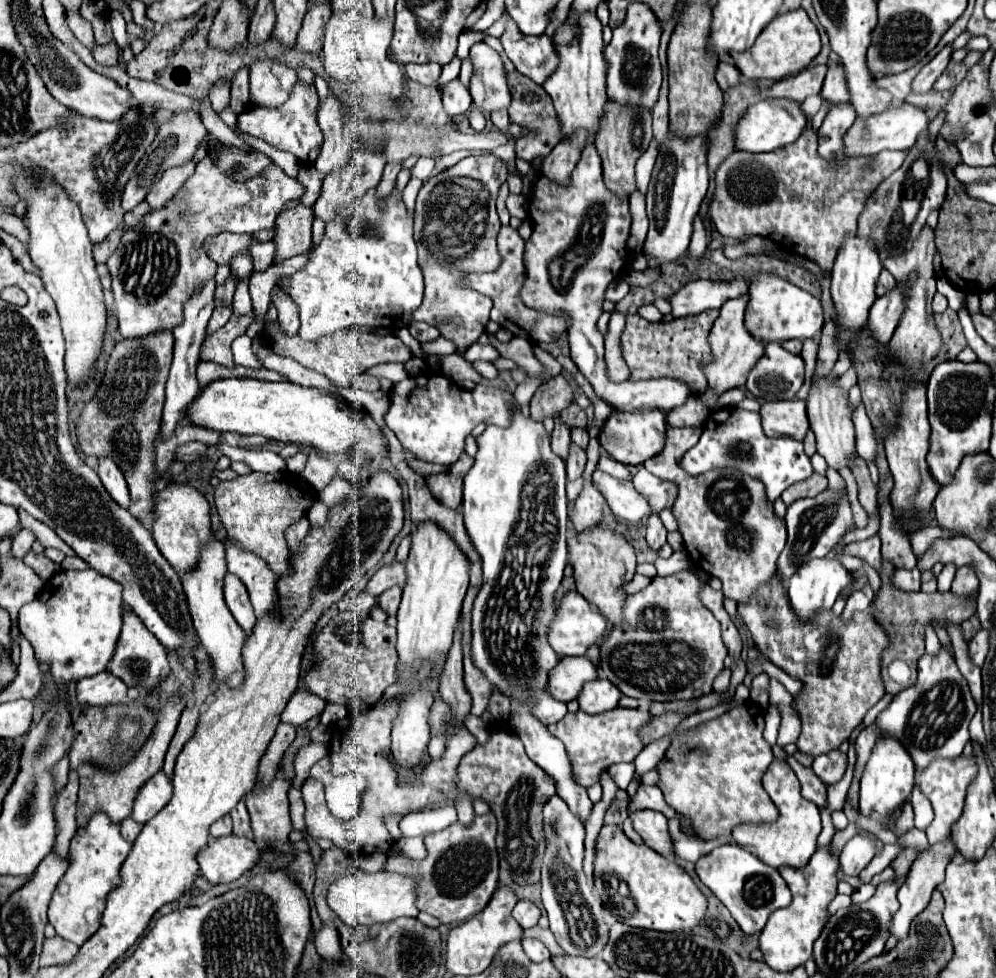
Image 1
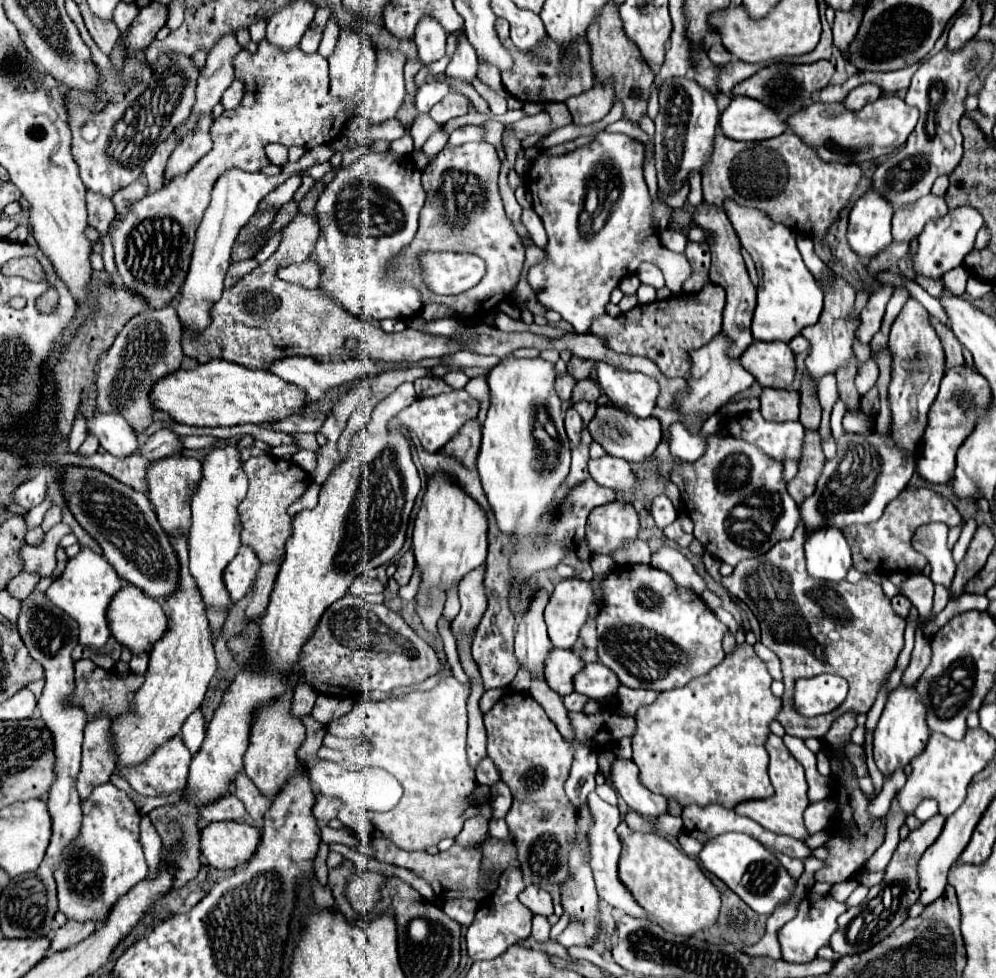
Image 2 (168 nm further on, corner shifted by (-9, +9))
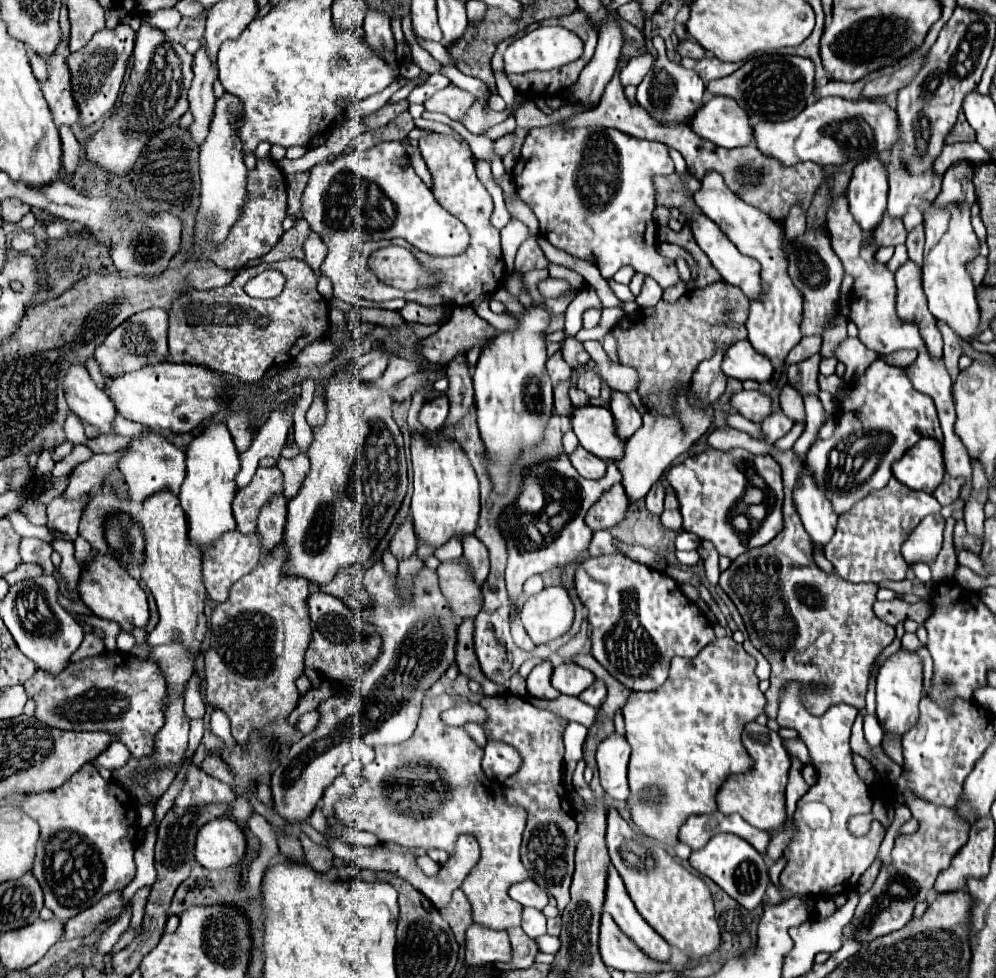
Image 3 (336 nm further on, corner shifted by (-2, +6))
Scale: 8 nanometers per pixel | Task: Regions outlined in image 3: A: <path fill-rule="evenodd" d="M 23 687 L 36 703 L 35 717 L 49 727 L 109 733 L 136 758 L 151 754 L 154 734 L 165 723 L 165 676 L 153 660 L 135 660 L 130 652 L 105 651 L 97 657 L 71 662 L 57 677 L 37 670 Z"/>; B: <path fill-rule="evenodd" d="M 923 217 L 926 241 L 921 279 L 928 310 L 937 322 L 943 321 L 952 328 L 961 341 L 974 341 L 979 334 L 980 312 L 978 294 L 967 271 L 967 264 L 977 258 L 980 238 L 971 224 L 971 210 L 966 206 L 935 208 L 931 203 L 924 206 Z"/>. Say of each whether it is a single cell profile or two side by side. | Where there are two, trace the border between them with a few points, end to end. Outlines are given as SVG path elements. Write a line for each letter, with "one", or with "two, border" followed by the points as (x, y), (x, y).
A: one
B: one

